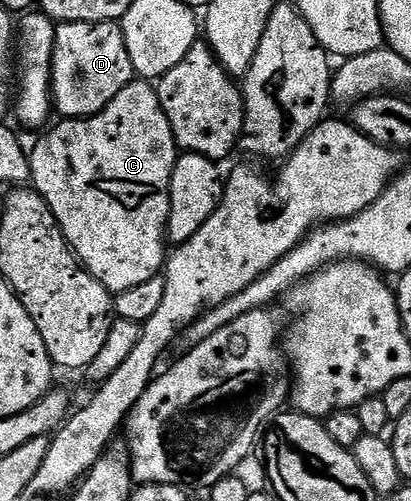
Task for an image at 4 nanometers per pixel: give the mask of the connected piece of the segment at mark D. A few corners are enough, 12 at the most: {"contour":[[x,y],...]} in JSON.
{"contour":[[60,23],[58,115],[95,116],[136,79],[118,23]]}

